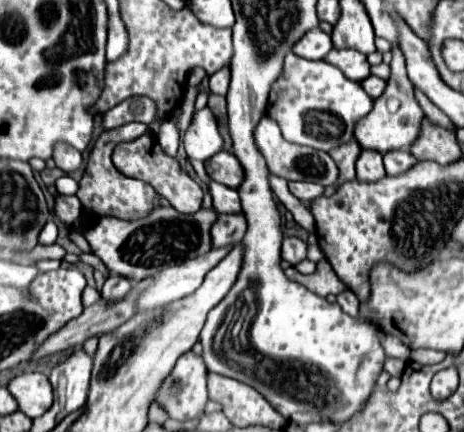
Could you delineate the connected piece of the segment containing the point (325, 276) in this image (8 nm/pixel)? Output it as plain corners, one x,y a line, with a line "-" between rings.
323,258
317,262
317,268
313,274
305,276
301,272
297,272
295,268
287,268
285,270
287,278
293,282
303,284
305,288
309,288
311,292
319,294
319,296
327,296
327,294
339,294
343,292
347,286
337,278
337,274
333,272
333,268
329,266
329,262

